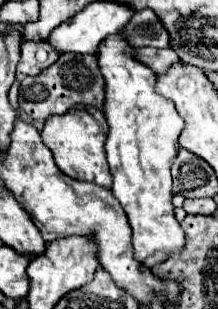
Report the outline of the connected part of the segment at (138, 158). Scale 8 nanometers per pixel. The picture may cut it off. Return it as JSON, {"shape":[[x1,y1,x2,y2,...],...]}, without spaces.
{"shape":[[113,34,99,44,97,64,105,78,103,114,109,124,105,142,107,162,113,176,113,196,123,206,133,230,135,258,141,262,155,252,181,254,185,250,185,232,175,218,171,192,171,166,179,152,179,134,183,118,171,100,155,90,157,74,133,60,135,48,125,44,125,36]]}

